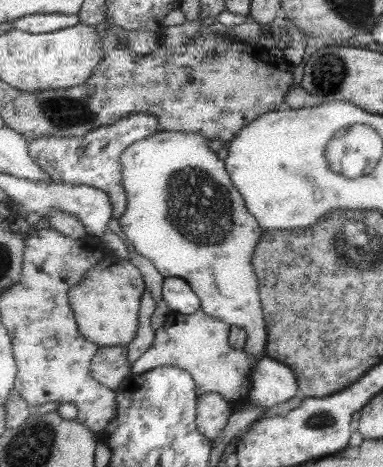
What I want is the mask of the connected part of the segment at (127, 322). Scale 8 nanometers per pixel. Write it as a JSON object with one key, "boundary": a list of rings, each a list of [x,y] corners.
{"boundary":[[[111,256],[113,264],[105,265],[106,258],[87,273],[86,279],[69,291],[70,301],[78,320],[79,330],[87,340],[100,347],[126,347],[138,330],[139,296],[143,282],[139,272],[128,260]]]}

